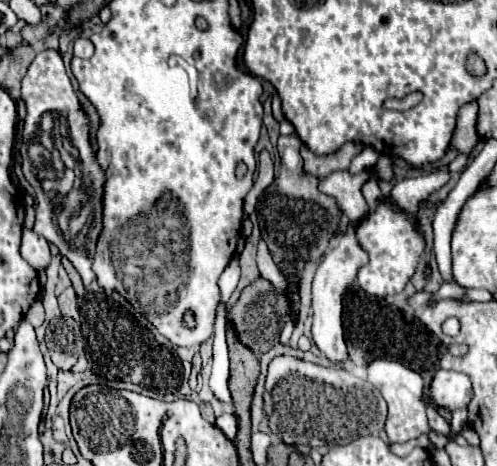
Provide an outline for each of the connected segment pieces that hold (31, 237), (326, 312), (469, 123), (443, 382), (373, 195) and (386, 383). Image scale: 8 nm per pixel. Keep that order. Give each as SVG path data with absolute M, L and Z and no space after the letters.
M24 230L22 232L22 246L20 246L20 252L22 252L22 258L36 270L46 270L52 256L50 256L50 248L48 248L48 242L46 238L30 232L30 230Z
M352 222L348 230L336 238L336 242L330 246L328 254L324 256L322 264L318 266L318 272L314 276L312 284L312 342L314 346L322 352L324 358L328 358L332 364L346 364L348 358L348 348L344 342L344 326L342 326L342 296L344 292L354 284L358 268L362 262L366 262L366 252L358 246L354 238L354 226Z
M468 102L458 112L458 124L456 124L456 130L454 130L454 136L452 136L452 146L460 154L456 156L454 170L450 170L450 172L460 172L466 166L466 160L472 154L474 146L478 144L476 116L478 116L478 104L476 102Z
M438 370L430 384L432 404L444 406L448 410L466 408L472 396L474 392L470 386L470 378L466 378L466 374L458 374L452 370Z
M366 168L366 172L370 174L370 178L368 178L368 182L362 186L362 194L364 194L368 206L374 210L378 198L382 198L382 192L380 192L380 188L378 188L378 182L374 180L374 178L376 178L376 170L374 170L374 168Z
M374 358L368 366L368 382L380 390L384 400L388 402L388 420L386 420L386 434L390 442L408 442L426 434L430 430L426 418L426 400L424 400L424 380L418 372L406 368L404 364L390 360L390 358Z

